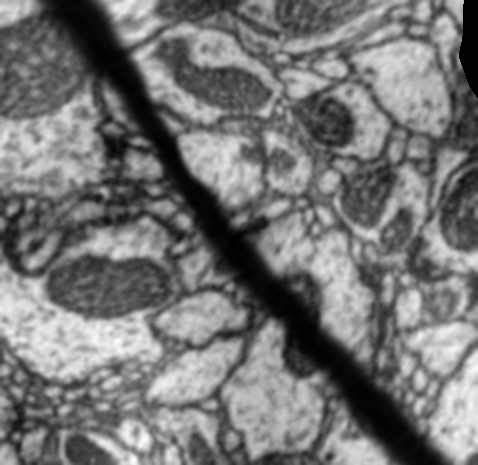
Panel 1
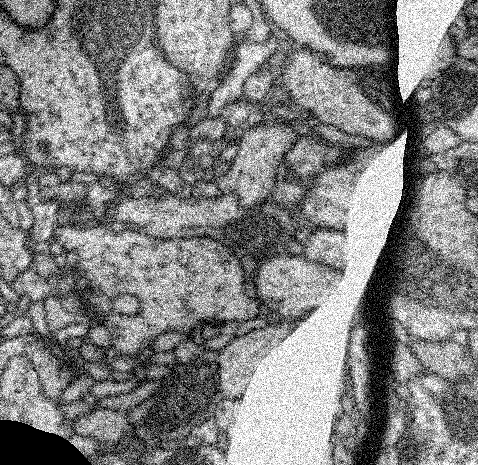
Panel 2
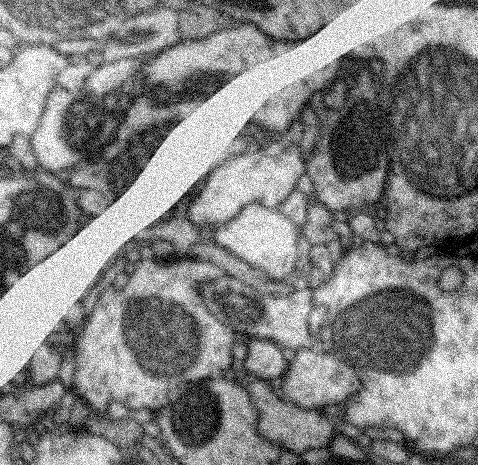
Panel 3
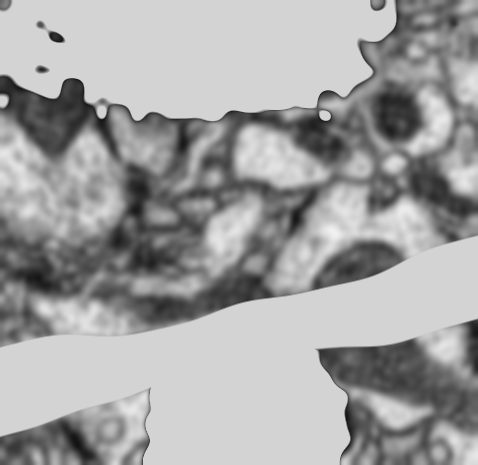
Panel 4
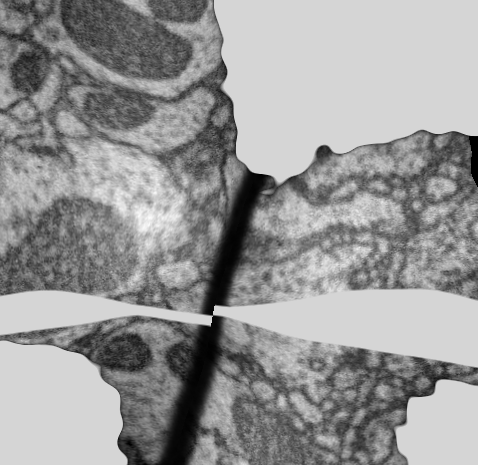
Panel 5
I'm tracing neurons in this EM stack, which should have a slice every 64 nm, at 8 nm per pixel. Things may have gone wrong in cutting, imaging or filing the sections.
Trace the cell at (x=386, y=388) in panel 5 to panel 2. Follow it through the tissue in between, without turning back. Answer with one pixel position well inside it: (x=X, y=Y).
(x=20, y=326)

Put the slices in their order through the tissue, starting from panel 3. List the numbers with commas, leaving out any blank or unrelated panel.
3, 1, 4, 2, 5

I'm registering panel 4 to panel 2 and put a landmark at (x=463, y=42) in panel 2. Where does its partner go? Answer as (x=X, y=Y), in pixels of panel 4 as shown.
(x=396, y=71)

